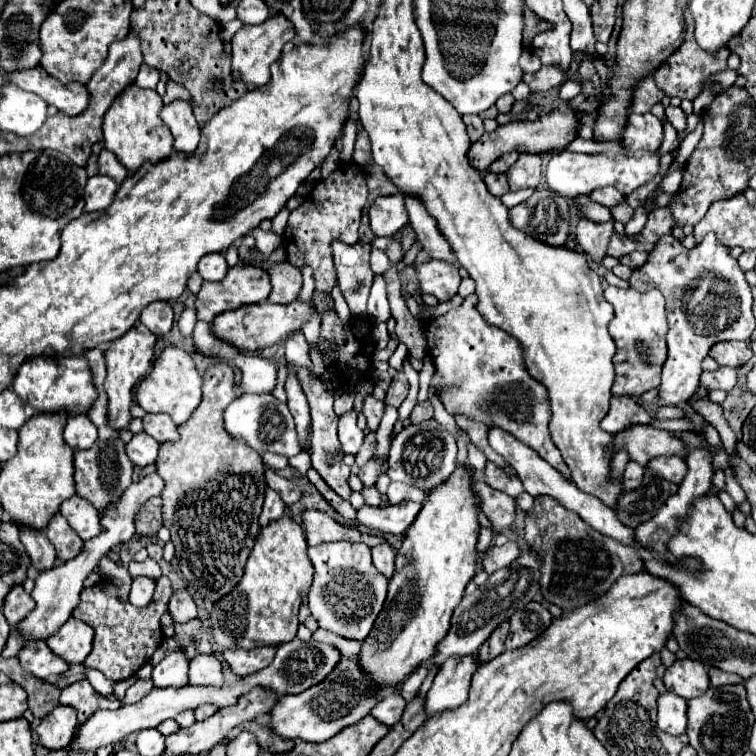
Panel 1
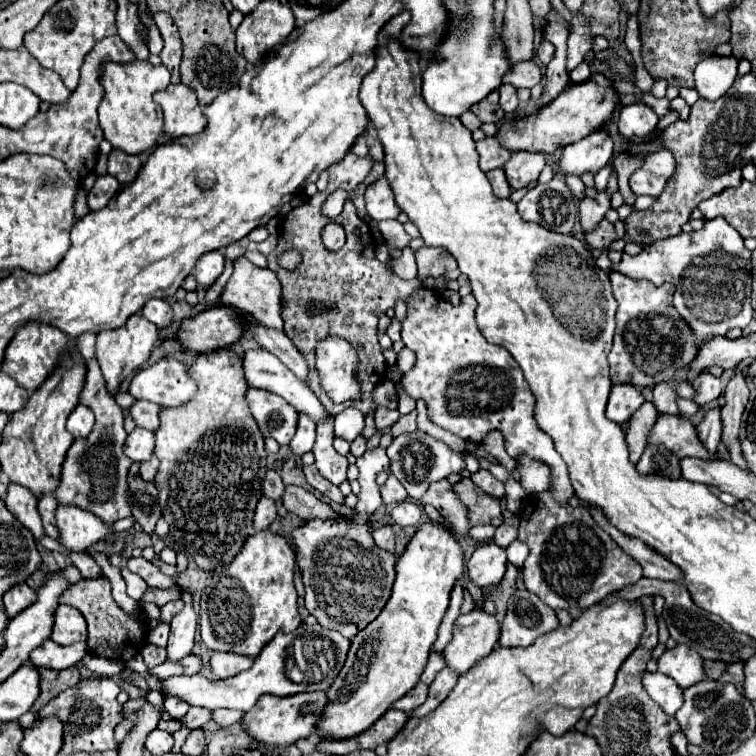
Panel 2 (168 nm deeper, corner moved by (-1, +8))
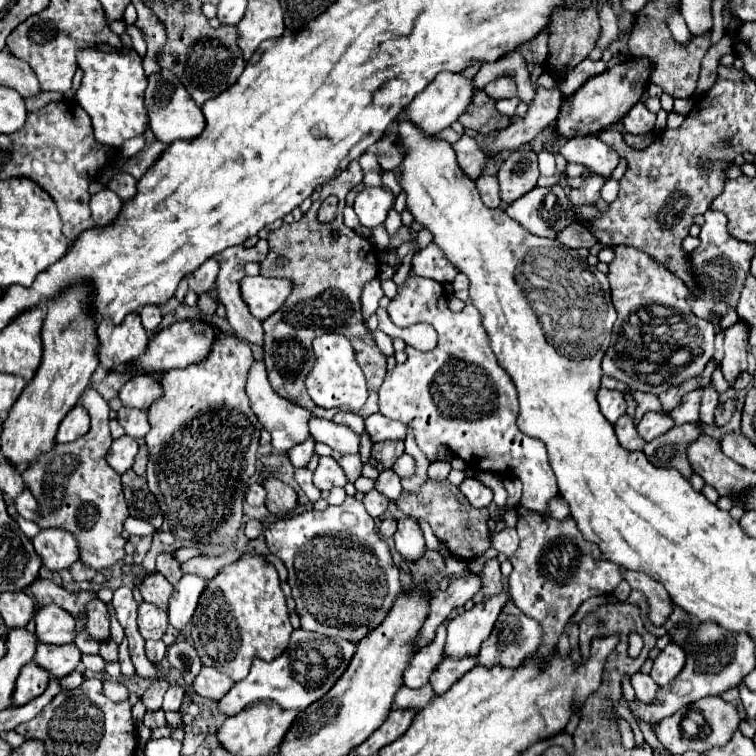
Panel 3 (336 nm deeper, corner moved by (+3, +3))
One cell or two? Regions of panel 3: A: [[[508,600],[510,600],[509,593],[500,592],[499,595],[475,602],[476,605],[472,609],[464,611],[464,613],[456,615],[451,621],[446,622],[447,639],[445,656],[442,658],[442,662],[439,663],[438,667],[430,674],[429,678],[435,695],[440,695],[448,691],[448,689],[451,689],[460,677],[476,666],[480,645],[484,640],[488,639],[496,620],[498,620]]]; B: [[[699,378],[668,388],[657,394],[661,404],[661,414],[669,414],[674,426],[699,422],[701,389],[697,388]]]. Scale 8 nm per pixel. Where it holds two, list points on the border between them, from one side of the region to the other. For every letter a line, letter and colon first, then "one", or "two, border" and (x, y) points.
A: two, border (445, 656), (447, 655), (452, 658), (461, 658), (464, 655), (476, 656)
B: two, border (697, 388), (690, 390), (668, 413)

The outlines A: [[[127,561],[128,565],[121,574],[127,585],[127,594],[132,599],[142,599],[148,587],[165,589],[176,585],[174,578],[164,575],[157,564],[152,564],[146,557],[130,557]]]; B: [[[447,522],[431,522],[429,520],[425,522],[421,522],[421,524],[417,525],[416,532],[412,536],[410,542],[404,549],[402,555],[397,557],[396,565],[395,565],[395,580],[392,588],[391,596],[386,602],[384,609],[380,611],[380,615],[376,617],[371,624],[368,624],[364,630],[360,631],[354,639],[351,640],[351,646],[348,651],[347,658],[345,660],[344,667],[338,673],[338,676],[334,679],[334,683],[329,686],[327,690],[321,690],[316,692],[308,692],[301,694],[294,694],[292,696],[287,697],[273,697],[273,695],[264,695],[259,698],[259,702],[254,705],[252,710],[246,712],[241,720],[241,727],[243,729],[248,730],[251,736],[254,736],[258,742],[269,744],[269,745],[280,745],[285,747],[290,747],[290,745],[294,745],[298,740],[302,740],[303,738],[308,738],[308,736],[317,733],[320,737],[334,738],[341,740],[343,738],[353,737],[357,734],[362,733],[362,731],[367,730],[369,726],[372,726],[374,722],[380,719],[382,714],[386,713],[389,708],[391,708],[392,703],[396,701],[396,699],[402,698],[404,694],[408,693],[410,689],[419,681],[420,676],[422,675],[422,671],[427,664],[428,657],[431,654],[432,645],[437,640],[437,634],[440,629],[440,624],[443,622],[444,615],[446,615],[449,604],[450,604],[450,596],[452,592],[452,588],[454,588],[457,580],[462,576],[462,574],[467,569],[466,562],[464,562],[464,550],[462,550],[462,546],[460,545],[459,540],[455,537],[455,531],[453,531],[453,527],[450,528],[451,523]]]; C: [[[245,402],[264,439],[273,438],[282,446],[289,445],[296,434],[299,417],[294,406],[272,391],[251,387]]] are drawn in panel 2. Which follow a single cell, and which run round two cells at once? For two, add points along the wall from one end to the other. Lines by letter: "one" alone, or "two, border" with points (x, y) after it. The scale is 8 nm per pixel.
A: two, border (127, 566), (131, 571), (137, 573), (148, 586)
B: two, border (327, 690), (327, 703), (318, 722), (318, 732)
C: one

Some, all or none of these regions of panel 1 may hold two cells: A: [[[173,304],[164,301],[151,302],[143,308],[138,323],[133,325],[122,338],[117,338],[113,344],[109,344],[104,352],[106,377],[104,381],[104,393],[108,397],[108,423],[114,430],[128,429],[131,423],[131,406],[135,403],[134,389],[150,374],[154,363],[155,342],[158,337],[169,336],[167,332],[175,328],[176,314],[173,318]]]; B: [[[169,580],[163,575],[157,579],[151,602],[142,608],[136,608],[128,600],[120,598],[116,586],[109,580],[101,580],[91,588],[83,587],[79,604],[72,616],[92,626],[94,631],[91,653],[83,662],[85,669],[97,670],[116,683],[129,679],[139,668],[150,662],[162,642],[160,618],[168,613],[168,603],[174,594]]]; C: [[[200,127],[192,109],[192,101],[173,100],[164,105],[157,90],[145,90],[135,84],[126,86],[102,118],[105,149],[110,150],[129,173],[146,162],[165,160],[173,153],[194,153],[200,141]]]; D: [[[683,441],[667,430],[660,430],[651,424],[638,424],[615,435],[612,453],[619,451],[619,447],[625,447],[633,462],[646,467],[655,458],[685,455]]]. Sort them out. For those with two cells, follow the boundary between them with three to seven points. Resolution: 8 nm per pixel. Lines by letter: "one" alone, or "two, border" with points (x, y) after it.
A: two, border (138, 323), (142, 323), (157, 337)
B: one
C: two, border (164, 105), (158, 111), (158, 115), (173, 138), (172, 148), (175, 151)
D: one

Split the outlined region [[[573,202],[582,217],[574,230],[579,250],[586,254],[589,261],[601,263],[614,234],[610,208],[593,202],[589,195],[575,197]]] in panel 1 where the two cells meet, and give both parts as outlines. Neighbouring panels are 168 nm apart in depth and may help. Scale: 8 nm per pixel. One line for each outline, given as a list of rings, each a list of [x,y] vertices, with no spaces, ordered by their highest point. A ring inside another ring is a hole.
[[[581,195],[573,200],[581,217],[585,217],[594,222],[606,222],[612,219],[610,208],[590,200],[589,195]]]
[[[582,217],[574,233],[579,243],[579,250],[586,254],[589,261],[601,263],[606,256],[611,236],[614,234],[614,220],[600,223]]]

